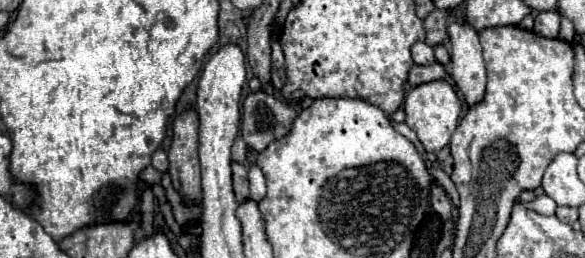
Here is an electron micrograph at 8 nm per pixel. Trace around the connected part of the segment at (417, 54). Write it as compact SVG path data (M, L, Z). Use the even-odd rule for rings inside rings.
M418 41L418 43L412 45L412 59L414 59L416 65L430 65L430 63L436 61L434 59L434 49L428 43Z

